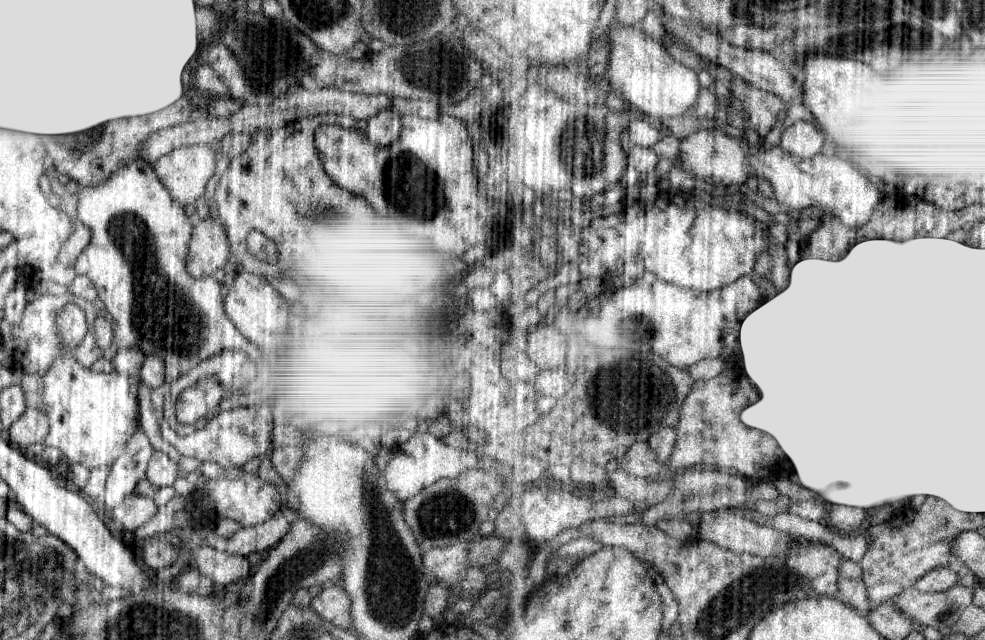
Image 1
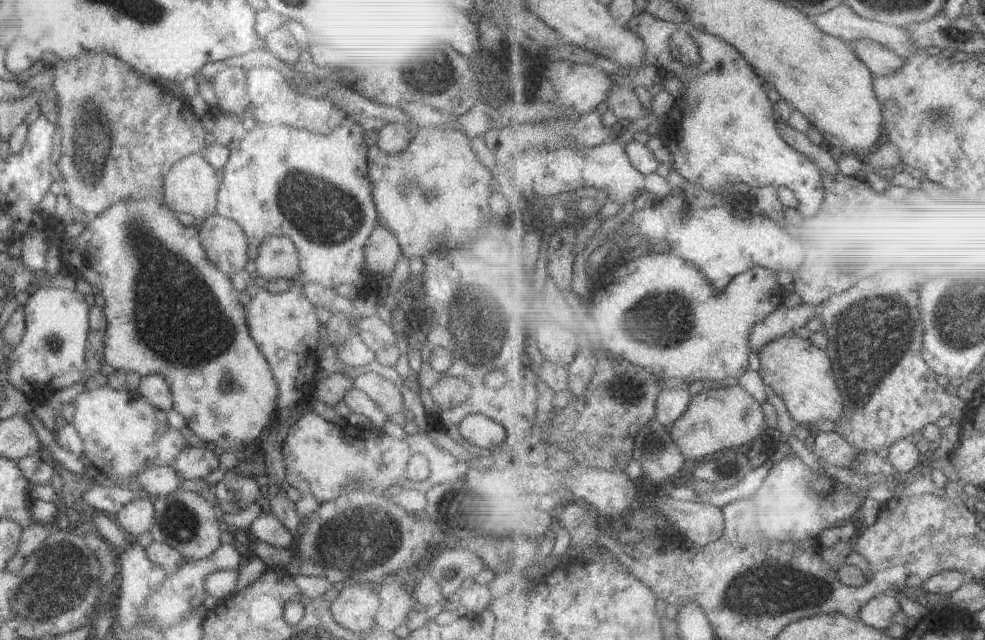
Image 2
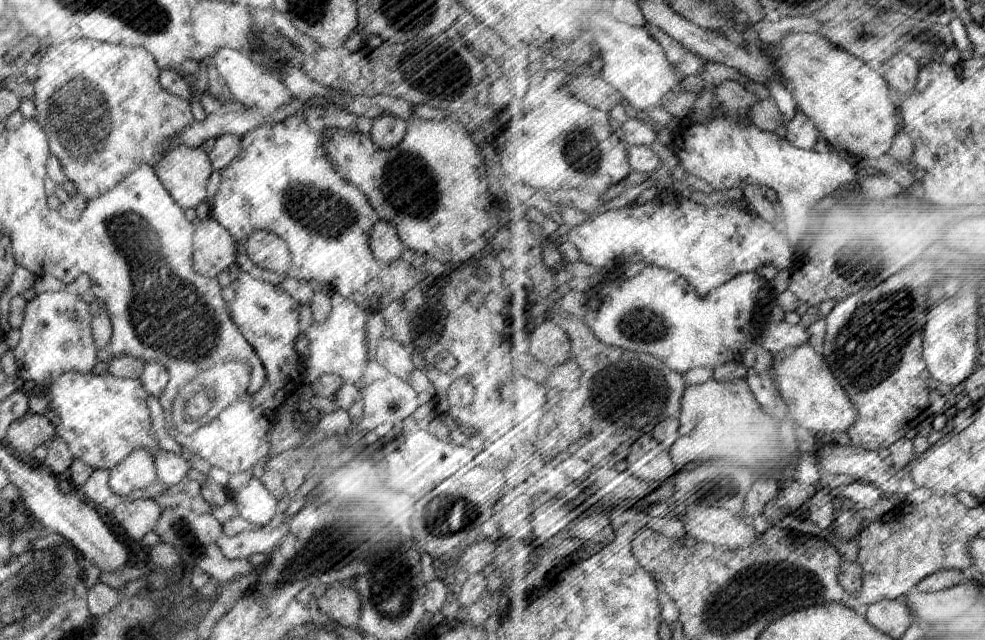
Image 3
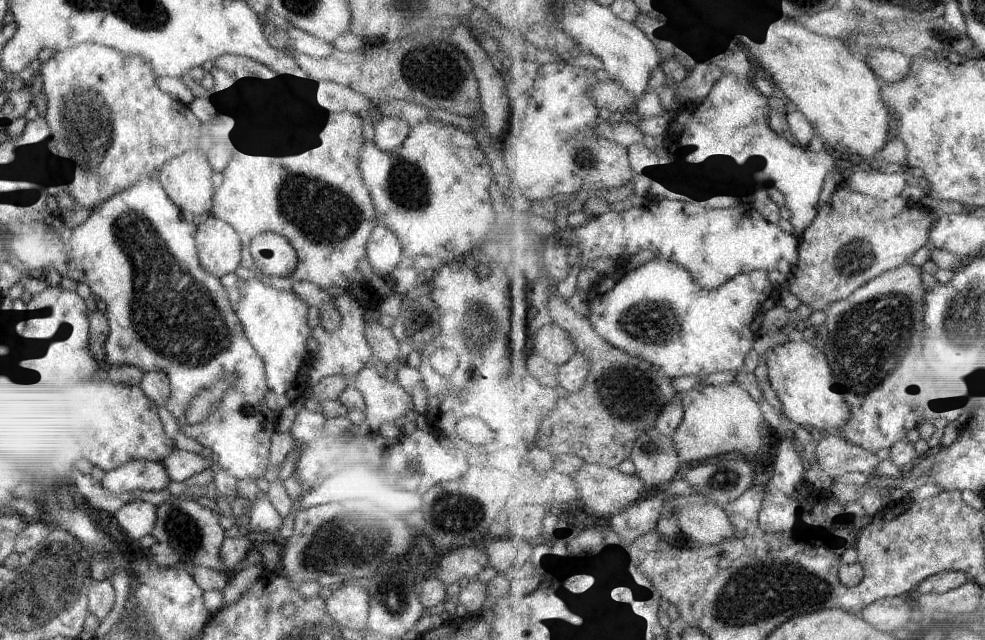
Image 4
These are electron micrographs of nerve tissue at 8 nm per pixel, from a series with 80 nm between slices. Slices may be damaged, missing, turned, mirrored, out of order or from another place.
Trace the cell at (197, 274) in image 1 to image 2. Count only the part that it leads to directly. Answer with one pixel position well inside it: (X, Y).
(224, 244)

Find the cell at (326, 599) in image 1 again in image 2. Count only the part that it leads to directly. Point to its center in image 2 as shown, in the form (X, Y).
(355, 608)

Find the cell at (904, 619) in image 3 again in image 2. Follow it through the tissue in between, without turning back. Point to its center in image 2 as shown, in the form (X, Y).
(881, 612)

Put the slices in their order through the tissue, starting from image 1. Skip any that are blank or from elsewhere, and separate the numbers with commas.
1, 3, 4, 2

